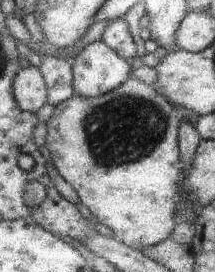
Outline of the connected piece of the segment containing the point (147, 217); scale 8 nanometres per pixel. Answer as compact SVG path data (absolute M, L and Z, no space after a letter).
M133 76L129 77L126 83L123 83L118 89L95 98L89 98L76 93L69 100L57 106L53 115L46 123L49 128L46 147L50 151L53 165L58 169L61 177L73 187L77 195L84 202L84 205L92 211L98 221L113 231L115 237L141 252L144 251L145 247L155 246L172 238L173 231L176 229L179 220L177 211L177 206L181 201L179 182L181 181L184 163L181 159L181 147L179 144L179 129L182 119L178 119L178 115L174 111L175 107L173 103L170 103L166 99L166 96L156 89L154 84L144 83L143 80Z

